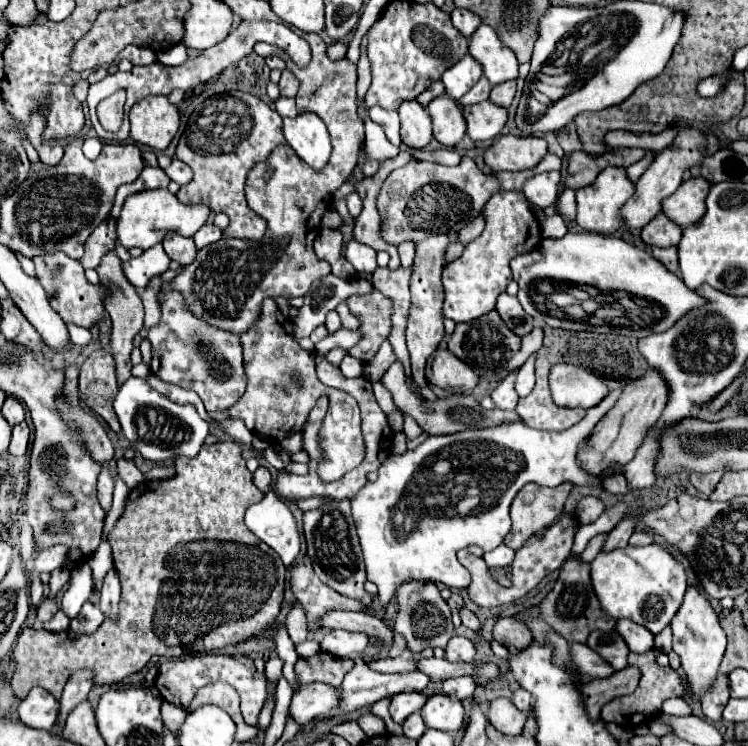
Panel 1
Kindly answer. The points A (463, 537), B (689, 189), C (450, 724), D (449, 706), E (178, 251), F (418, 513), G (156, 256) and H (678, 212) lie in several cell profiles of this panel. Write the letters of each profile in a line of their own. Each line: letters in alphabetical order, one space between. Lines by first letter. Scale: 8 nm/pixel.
A F
B H
C D
E
G

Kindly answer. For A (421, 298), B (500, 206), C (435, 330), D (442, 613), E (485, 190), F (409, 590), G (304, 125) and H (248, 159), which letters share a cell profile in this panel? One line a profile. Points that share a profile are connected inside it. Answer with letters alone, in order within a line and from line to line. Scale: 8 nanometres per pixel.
A C
B
D F
E
G
H

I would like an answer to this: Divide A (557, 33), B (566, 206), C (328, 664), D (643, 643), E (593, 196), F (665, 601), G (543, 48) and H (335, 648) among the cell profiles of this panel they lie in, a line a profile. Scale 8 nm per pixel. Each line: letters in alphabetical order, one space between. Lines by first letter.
A G
B
C
D
E
F
H

